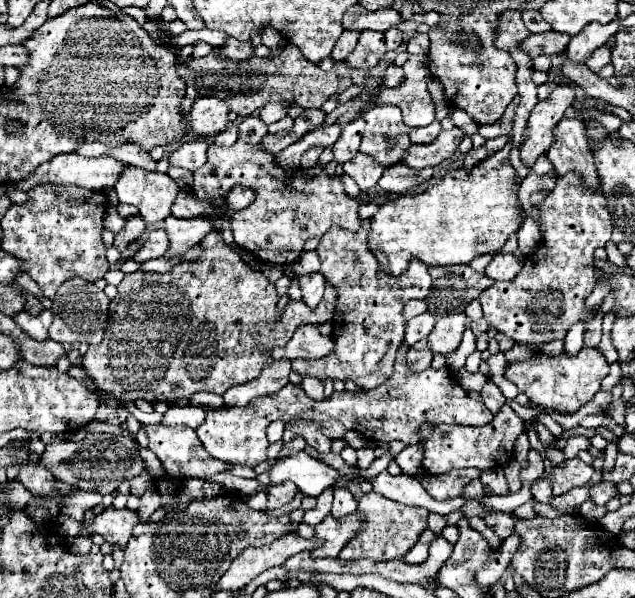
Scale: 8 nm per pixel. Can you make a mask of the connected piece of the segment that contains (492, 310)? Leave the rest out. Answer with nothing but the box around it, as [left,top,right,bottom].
[480,174,612,346]

